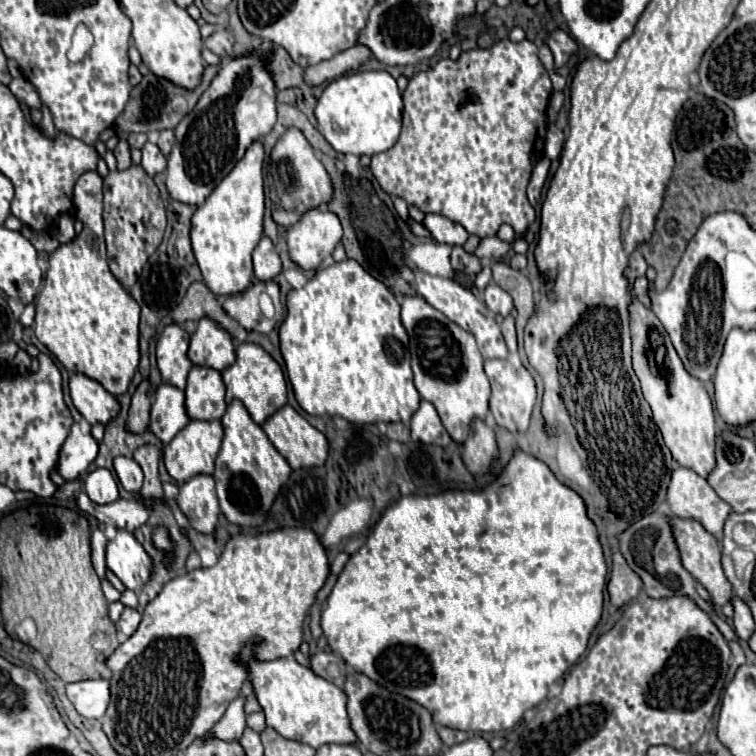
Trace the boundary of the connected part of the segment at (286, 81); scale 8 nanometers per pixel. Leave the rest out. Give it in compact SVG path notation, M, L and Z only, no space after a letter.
M276 47L274 57L268 63L268 71L272 71L278 89L300 87L304 83L304 69L300 65L292 63L292 59L284 51L284 47Z

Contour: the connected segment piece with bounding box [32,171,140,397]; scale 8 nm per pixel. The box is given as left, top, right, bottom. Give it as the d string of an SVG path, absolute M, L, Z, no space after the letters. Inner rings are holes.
M86 171L80 175L74 187L74 215L84 223L84 231L64 247L58 247L50 255L50 267L46 273L46 281L42 283L40 295L34 299L36 319L34 331L36 337L56 355L56 359L70 371L82 373L90 379L102 383L102 387L112 395L126 393L134 371L140 362L139 323L140 305L132 299L132 295L120 287L120 281L112 275L106 261L106 245L104 245L104 225L102 225L102 179L96 171Z

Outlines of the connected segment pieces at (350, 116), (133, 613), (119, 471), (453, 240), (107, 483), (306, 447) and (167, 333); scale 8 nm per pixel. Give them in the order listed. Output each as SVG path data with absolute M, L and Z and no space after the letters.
M358 71L326 85L316 105L318 131L338 153L376 155L388 151L402 127L402 94L396 79L386 71Z
M124 607L122 615L120 615L120 619L118 619L118 629L120 629L124 635L130 637L130 635L138 629L140 619L142 619L142 615L140 615L136 609L132 609L132 607Z
M116 457L114 459L114 469L116 469L116 475L118 475L122 487L128 493L138 493L140 491L140 487L142 487L142 469L134 459Z
M428 213L422 221L422 225L432 233L432 237L438 243L448 243L448 245L464 245L468 239L466 229L460 223L454 223L442 215Z
M100 467L100 469L94 469L90 471L86 477L84 477L84 491L86 495L94 501L94 503L112 503L118 499L118 485L116 485L116 479L114 475Z
M284 405L282 409L278 409L272 417L268 417L268 421L262 425L262 429L266 431L268 439L272 441L272 445L280 451L280 455L284 455L284 459L290 463L292 469L298 467L314 467L314 465L324 465L324 461L328 459L328 439L324 437L324 433L320 433L316 427L312 427L294 407Z
M166 325L156 345L156 359L162 379L178 389L186 387L186 377L192 369L192 361L188 359L188 343L190 335L180 325Z

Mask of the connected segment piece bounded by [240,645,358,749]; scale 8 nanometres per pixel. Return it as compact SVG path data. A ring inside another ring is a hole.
M252 645L242 649L240 659L250 671L250 681L254 683L256 697L266 713L266 725L276 729L282 737L306 743L314 749L326 743L358 743L346 711L348 697L340 687L314 675L310 667L300 665L292 657L260 663L252 655Z

